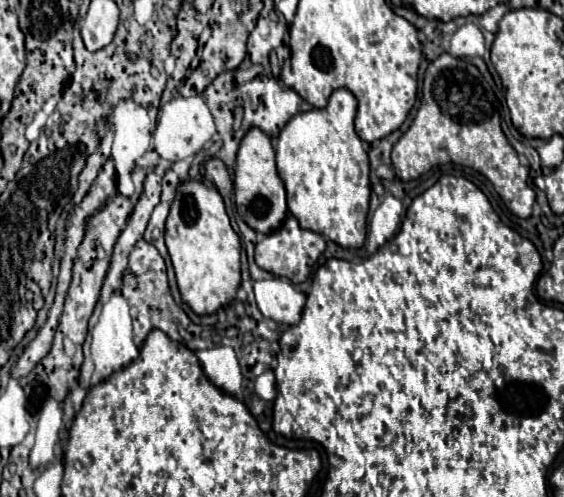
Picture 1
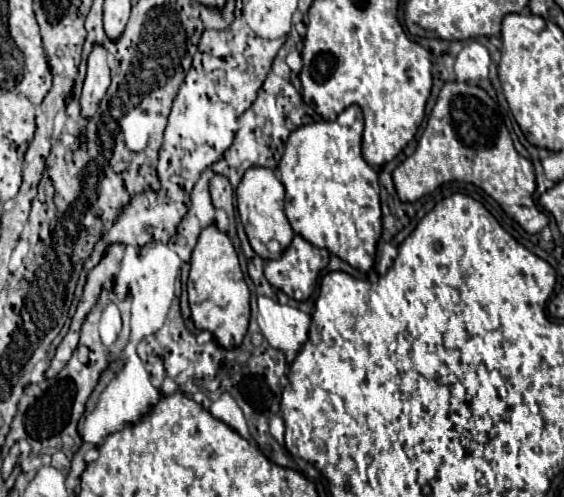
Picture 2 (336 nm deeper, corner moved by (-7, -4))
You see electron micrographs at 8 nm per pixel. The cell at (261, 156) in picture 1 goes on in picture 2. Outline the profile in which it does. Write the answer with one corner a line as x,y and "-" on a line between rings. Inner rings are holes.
254,166
254,168
246,170
246,174
236,190
236,206
238,206
240,220
244,224
246,236
250,240
250,246
254,248
254,252
264,260
270,258
270,252
266,248
266,244
270,240
278,240
280,246
286,248
294,238
292,226
284,214
284,194
286,194
284,186
278,180
276,172
272,168
262,168
262,166

